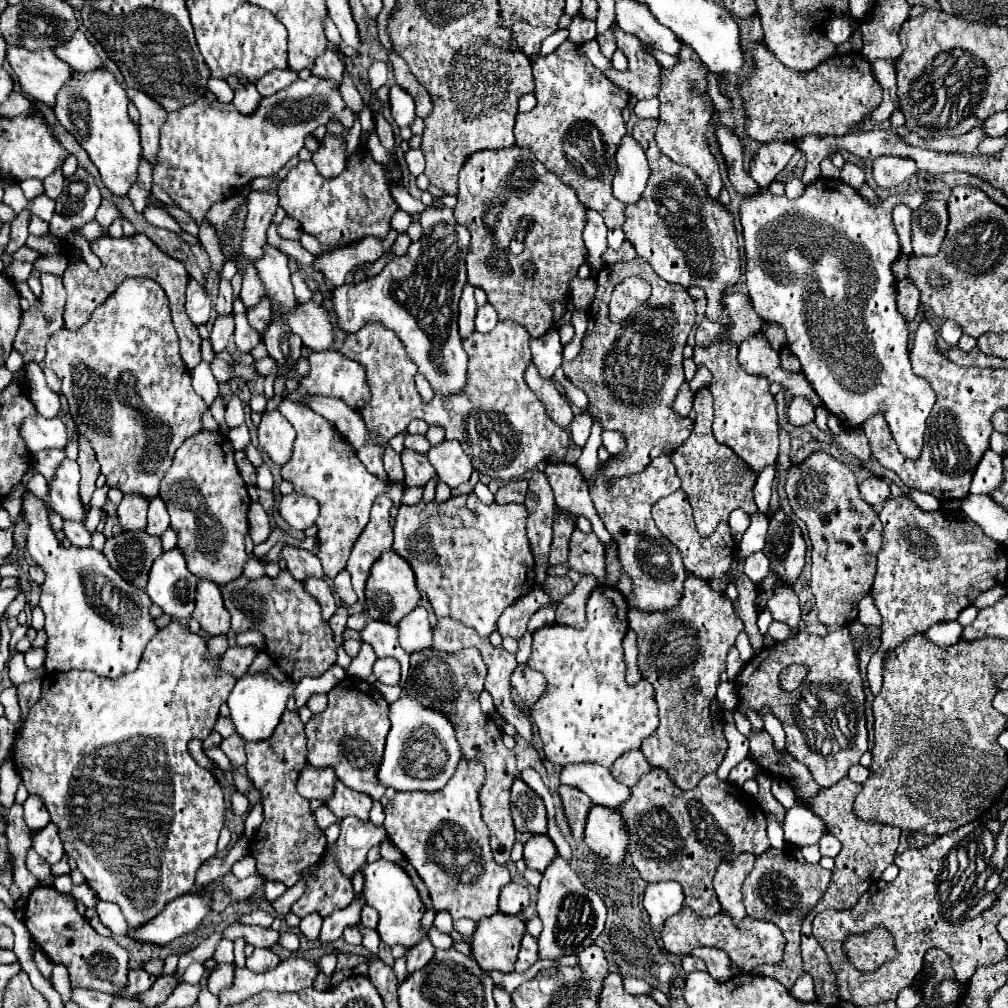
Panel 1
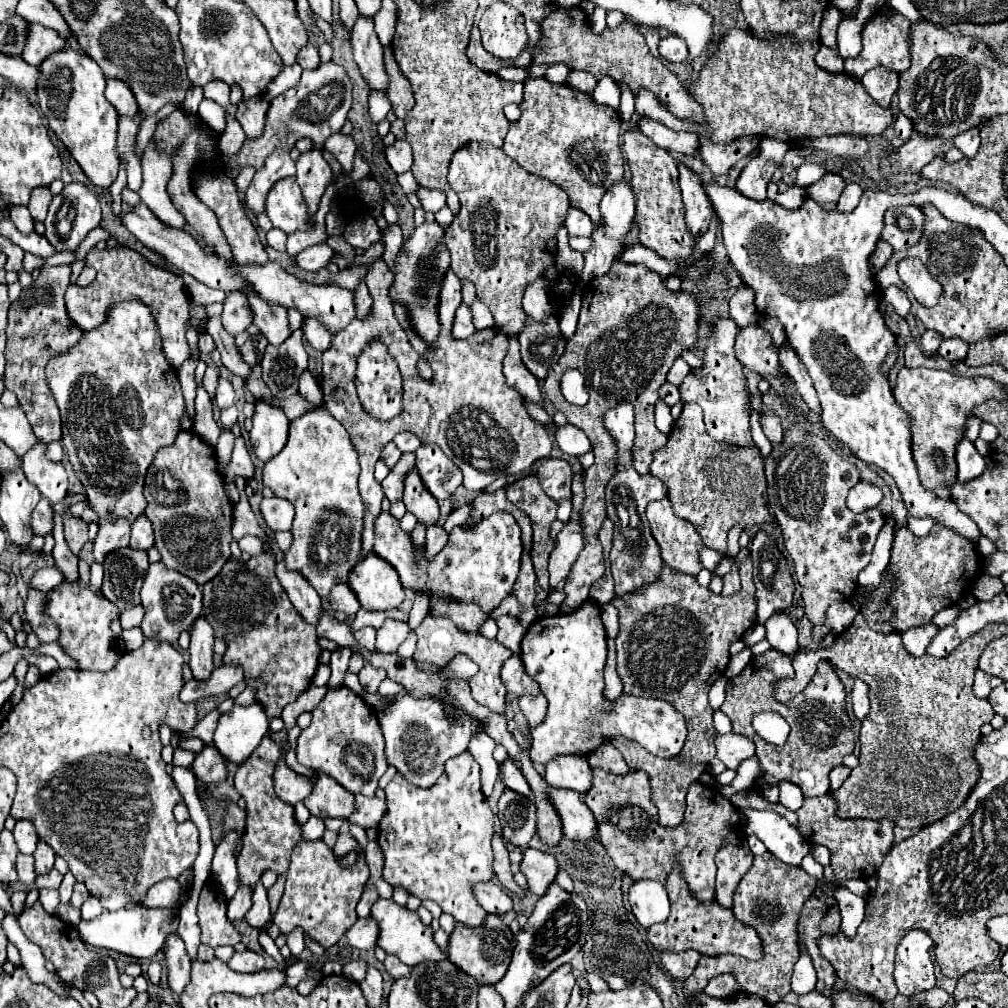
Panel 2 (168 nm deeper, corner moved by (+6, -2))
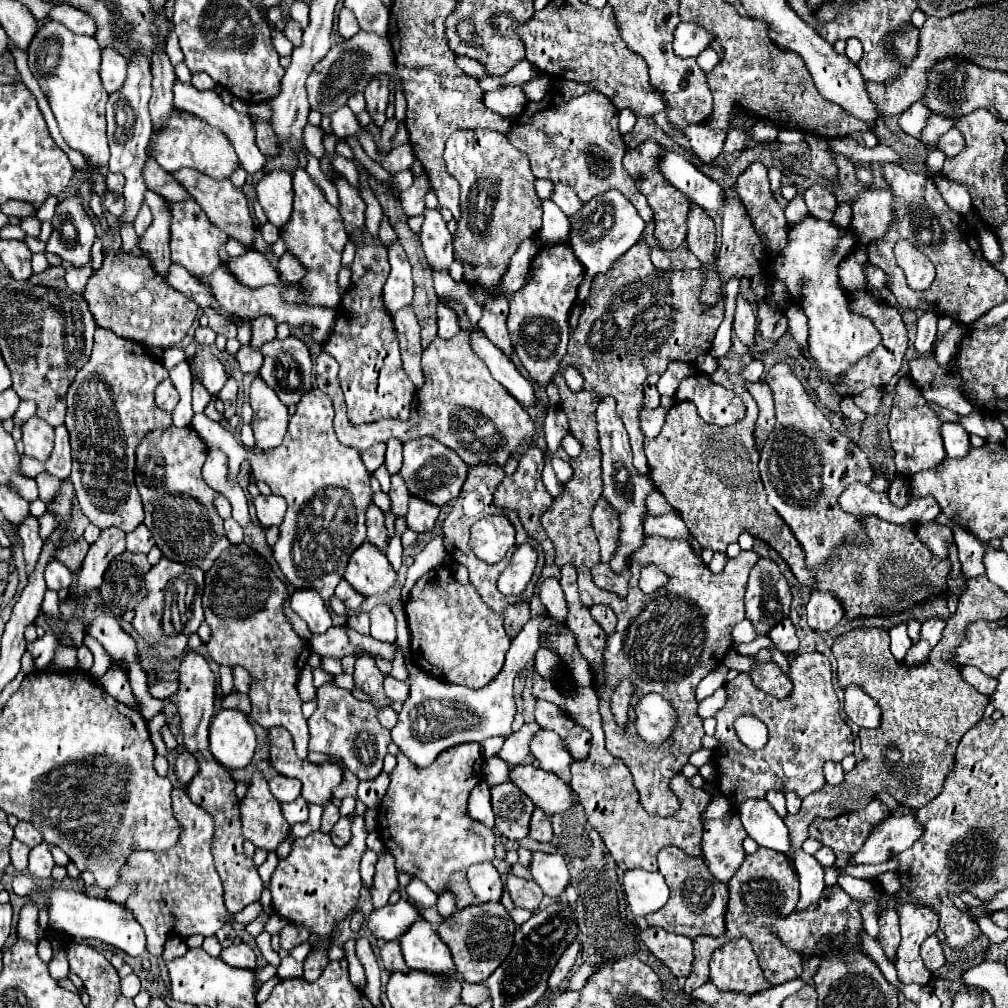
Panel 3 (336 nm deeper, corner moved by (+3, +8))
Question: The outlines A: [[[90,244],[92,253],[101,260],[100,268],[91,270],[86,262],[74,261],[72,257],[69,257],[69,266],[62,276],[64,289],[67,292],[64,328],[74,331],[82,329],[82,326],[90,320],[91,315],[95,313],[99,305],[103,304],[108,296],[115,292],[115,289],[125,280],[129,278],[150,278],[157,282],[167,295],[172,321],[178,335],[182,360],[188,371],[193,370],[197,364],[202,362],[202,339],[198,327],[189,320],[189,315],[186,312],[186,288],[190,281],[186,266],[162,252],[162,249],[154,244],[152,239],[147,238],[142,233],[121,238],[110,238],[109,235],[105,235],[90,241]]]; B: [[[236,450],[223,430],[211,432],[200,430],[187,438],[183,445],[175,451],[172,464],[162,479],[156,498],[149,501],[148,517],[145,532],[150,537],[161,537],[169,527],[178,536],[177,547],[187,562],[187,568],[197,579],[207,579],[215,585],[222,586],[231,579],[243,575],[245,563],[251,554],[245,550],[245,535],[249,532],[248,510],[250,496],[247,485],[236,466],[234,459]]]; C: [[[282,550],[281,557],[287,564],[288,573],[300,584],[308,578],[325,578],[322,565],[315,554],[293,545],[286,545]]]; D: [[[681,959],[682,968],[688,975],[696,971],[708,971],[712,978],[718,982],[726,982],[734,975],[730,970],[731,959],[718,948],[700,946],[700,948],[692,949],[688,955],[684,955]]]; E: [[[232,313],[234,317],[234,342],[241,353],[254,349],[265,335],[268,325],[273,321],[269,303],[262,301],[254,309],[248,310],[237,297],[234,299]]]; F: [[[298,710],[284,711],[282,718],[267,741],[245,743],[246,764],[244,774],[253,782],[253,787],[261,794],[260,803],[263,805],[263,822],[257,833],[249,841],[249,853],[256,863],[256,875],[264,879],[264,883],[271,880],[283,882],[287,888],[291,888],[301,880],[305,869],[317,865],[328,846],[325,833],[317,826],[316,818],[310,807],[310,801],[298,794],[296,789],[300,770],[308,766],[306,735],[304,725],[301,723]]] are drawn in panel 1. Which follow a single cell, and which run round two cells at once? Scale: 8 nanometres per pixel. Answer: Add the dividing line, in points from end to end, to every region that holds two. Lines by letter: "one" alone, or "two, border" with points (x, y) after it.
A: one
B: two, border (158, 495), (166, 508), (170, 526)
C: one
D: two, border (689, 953), (691, 956), (698, 957), (708, 970)
E: two, border (248, 310), (246, 316), (248, 323), (261, 337)
F: one

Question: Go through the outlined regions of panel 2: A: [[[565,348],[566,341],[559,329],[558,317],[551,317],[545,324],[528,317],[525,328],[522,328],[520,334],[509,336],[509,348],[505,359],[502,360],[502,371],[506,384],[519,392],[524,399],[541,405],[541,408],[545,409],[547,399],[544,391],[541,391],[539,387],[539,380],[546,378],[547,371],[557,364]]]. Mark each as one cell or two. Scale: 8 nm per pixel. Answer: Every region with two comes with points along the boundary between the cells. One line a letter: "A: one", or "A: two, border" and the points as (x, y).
A: two, border (517, 335), (520, 359), (524, 366), (538, 380)

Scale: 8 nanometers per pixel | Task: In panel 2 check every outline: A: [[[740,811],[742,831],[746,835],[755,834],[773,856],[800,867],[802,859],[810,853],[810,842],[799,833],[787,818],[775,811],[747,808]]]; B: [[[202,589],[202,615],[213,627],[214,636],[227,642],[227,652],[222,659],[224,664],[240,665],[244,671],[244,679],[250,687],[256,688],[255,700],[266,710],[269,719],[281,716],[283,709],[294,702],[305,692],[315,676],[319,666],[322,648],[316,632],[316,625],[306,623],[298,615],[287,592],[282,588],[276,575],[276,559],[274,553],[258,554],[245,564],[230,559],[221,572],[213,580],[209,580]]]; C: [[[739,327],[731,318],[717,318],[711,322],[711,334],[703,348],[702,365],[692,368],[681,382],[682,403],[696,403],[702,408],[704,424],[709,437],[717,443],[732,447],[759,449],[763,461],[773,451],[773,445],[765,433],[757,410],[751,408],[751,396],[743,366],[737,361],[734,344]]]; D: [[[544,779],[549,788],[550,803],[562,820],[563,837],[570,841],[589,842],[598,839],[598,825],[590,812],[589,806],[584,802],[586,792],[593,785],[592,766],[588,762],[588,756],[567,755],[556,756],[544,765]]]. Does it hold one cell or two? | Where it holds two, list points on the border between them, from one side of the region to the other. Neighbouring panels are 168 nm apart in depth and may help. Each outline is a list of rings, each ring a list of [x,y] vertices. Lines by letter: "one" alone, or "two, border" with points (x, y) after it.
A: one
B: one
C: two, border (752, 410), (749, 417), (750, 436), (755, 446)
D: two, border (550, 787), (572, 789), (583, 797)

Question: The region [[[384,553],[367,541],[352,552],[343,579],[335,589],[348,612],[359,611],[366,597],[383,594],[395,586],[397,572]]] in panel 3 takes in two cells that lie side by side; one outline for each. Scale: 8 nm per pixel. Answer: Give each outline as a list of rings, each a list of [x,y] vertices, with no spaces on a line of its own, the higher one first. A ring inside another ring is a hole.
[[[364,541],[348,560],[343,580],[364,596],[383,594],[395,586],[397,572],[388,562],[385,551]]]
[[[341,580],[336,586],[335,595],[342,603],[346,605],[348,612],[359,611],[362,603],[366,600],[367,596],[359,594],[346,580]]]

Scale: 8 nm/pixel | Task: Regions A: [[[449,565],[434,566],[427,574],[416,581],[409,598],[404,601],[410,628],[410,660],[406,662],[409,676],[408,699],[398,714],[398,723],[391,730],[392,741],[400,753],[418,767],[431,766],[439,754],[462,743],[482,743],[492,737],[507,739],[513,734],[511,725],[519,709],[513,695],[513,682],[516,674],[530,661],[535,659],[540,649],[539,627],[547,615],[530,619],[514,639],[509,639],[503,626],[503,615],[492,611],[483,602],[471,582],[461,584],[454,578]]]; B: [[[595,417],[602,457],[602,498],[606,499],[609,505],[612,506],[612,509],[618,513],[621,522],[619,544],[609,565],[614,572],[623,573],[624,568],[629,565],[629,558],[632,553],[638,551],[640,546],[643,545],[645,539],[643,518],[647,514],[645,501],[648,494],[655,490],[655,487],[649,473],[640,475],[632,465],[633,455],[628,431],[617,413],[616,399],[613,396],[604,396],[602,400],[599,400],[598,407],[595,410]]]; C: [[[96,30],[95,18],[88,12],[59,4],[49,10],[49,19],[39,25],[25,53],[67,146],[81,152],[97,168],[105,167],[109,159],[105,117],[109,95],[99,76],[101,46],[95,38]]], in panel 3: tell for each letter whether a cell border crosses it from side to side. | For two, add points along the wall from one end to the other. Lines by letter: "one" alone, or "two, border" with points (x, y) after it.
A: two, border (511, 639), (497, 674), (478, 688), (450, 683), (441, 677), (433, 676), (412, 661)
B: one
C: two, border (49, 19), (61, 21), (73, 33), (92, 35), (94, 37)

